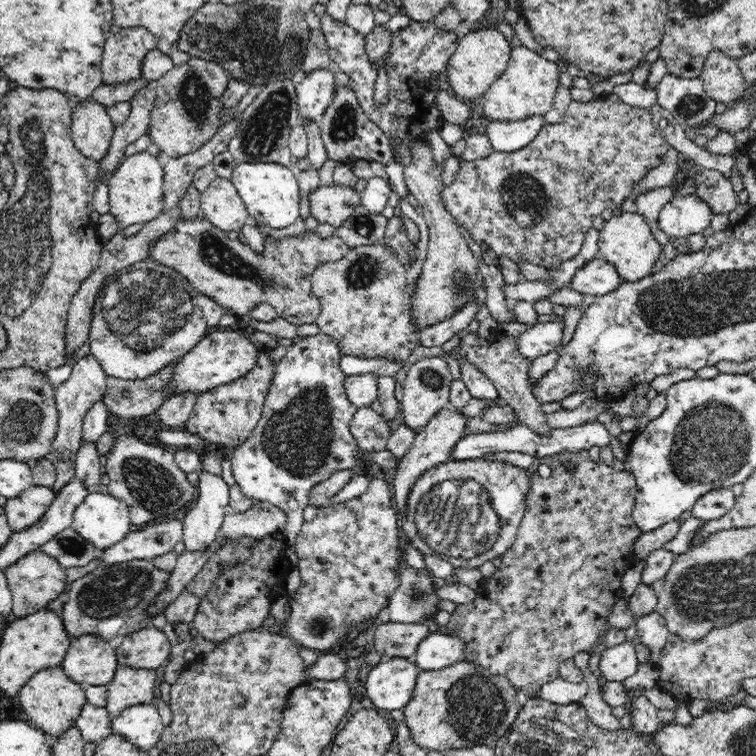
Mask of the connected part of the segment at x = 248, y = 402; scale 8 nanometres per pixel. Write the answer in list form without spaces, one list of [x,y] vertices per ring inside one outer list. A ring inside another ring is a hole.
[[[257,347],[257,364],[254,364],[250,372],[228,384],[213,388],[210,392],[197,395],[193,410],[184,424],[184,430],[191,432],[205,444],[212,444],[210,450],[216,447],[229,453],[240,446],[260,420],[262,406],[266,402],[266,396],[276,373],[276,364],[270,359],[269,351],[270,348]]]

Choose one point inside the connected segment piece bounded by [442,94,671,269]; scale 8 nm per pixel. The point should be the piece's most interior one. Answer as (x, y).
(537, 205)

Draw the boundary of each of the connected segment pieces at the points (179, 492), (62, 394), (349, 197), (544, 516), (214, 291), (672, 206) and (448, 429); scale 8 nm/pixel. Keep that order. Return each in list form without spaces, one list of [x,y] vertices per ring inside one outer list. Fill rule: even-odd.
[[[131,436],[114,438],[114,444],[106,452],[106,479],[108,492],[126,501],[132,524],[146,525],[167,520],[167,516],[188,507],[198,498],[198,487],[186,477],[175,461],[174,449],[168,446],[148,445]]]
[[[88,355],[79,360],[73,367],[70,377],[58,387],[55,388],[55,397],[57,404],[57,413],[59,425],[52,441],[52,450],[47,454],[54,466],[56,467],[57,479],[55,480],[53,491],[58,494],[66,484],[76,477],[75,460],[79,444],[82,441],[82,424],[89,406],[100,398],[106,390],[107,374],[102,366],[92,357]]]
[[[320,185],[309,194],[311,213],[320,224],[327,222],[338,228],[351,216],[353,209],[361,204],[360,194],[354,185]]]
[[[586,450],[580,452],[580,454],[560,452],[560,454],[535,459],[534,464],[528,468],[528,475],[532,477],[532,486],[530,486],[529,493],[527,494],[524,518],[519,524],[515,543],[506,554],[503,554],[504,562],[501,568],[497,570],[492,577],[484,578],[484,580],[480,582],[480,587],[476,590],[476,600],[471,604],[458,606],[457,612],[455,615],[451,616],[450,622],[448,622],[448,625],[445,626],[442,631],[449,636],[462,638],[462,640],[464,640],[466,644],[464,660],[483,665],[483,667],[487,668],[493,675],[504,675],[508,677],[516,688],[526,689],[530,699],[539,697],[539,690],[543,684],[556,680],[556,678],[559,677],[559,664],[561,661],[572,659],[578,652],[589,652],[591,656],[591,669],[593,675],[596,676],[598,680],[597,684],[600,695],[604,697],[604,690],[606,690],[604,686],[606,686],[609,680],[604,679],[604,675],[602,675],[602,671],[600,671],[601,653],[598,653],[596,648],[599,645],[601,632],[604,626],[606,626],[606,617],[610,614],[613,606],[618,602],[621,596],[621,579],[627,569],[634,566],[637,559],[637,556],[633,553],[633,544],[638,540],[641,532],[632,516],[637,493],[635,476],[632,472],[625,470],[616,471],[612,469],[612,466],[608,466],[600,460],[598,463],[594,463]],[[563,460],[569,460],[579,464],[579,469],[575,475],[570,475],[570,473],[564,471],[564,467],[561,465]],[[540,464],[546,464],[550,467],[551,474],[548,478],[543,478],[540,473],[538,473],[538,466]]]
[[[200,217],[195,220],[181,220],[175,228],[160,240],[156,240],[150,248],[150,259],[165,264],[167,267],[177,270],[184,278],[187,278],[197,291],[212,297],[218,304],[227,308],[228,312],[244,317],[254,310],[258,304],[269,304],[278,312],[284,320],[304,326],[314,324],[320,312],[318,297],[311,287],[311,276],[314,269],[322,261],[340,260],[351,248],[337,234],[332,236],[320,236],[317,230],[307,230],[298,236],[282,236],[273,240],[267,236],[263,242],[262,250],[254,250],[250,245],[240,240],[230,240],[226,233],[214,227],[209,221]]]
[[[678,195],[660,210],[658,224],[673,239],[703,233],[715,217],[700,195]]]
[[[448,404],[446,407],[438,409],[425,426],[416,432],[414,446],[398,462],[398,473],[394,481],[393,505],[398,510],[398,514],[404,514],[407,505],[407,496],[412,483],[429,468],[448,462],[451,460],[451,448],[457,445],[458,440],[464,436],[464,430],[468,428],[470,416],[462,413],[459,408]]]

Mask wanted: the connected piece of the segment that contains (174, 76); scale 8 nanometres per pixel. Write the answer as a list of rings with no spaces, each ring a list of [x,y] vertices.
[[[190,57],[185,63],[174,65],[174,68],[171,68],[164,76],[162,76],[162,78],[153,83],[154,88],[156,88],[157,91],[157,102],[155,104],[155,110],[151,115],[151,126],[148,134],[152,142],[158,145],[159,149],[171,158],[179,158],[186,154],[197,152],[202,148],[202,146],[211,142],[210,140],[212,140],[212,138],[219,132],[219,129],[223,126],[223,117],[225,114],[228,114],[228,112],[224,110],[223,101],[221,99],[224,97],[225,91],[227,90],[229,80],[228,71],[220,66],[220,64],[216,63],[216,61],[210,59]]]

